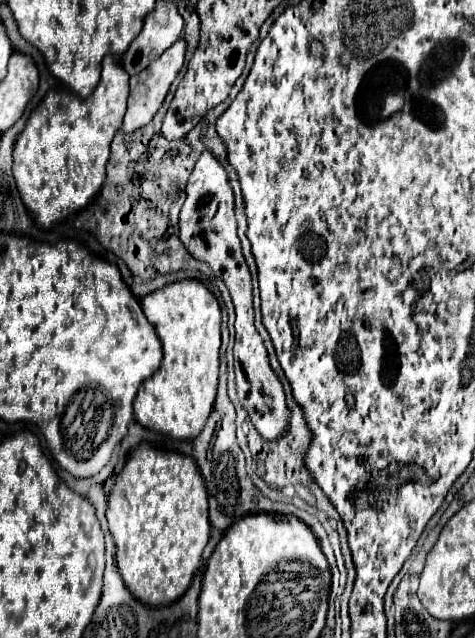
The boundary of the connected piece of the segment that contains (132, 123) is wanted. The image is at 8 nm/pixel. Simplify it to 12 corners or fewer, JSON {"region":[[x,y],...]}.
{"region":[[179,39],[131,77],[123,133],[145,127],[185,59]]}

